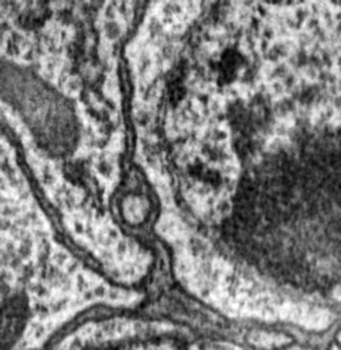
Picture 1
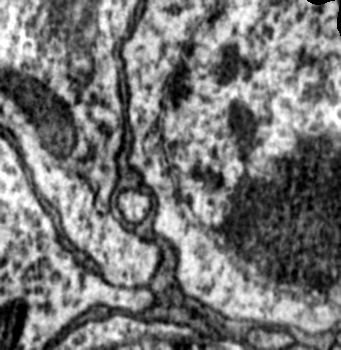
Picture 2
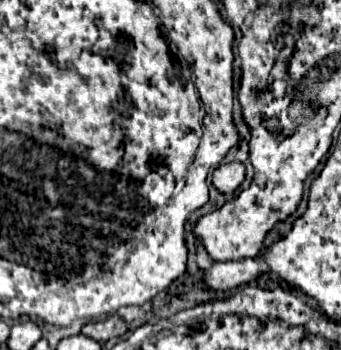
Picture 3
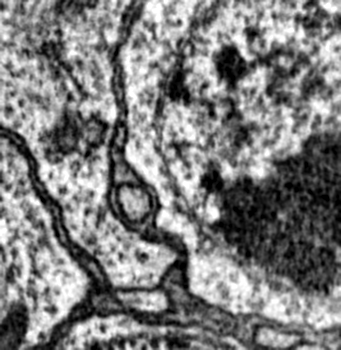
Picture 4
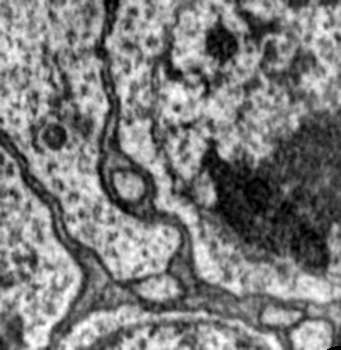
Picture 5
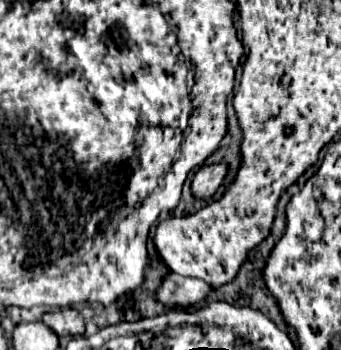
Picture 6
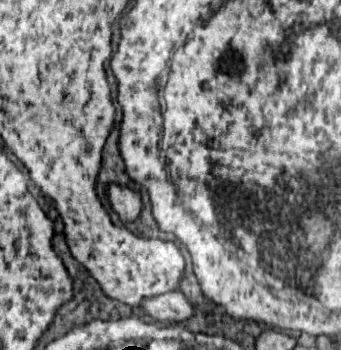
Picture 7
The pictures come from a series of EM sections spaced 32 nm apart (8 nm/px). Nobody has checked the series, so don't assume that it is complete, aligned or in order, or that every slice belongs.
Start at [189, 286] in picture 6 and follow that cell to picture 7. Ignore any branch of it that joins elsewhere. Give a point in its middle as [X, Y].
[168, 308]

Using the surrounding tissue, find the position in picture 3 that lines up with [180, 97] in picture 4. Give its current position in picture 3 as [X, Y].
[175, 83]

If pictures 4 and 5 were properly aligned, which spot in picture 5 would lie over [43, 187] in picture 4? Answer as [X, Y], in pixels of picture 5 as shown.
[38, 184]

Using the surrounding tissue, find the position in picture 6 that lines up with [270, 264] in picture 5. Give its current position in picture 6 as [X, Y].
[75, 267]

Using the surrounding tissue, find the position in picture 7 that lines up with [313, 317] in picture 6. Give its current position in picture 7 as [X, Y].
[23, 322]

